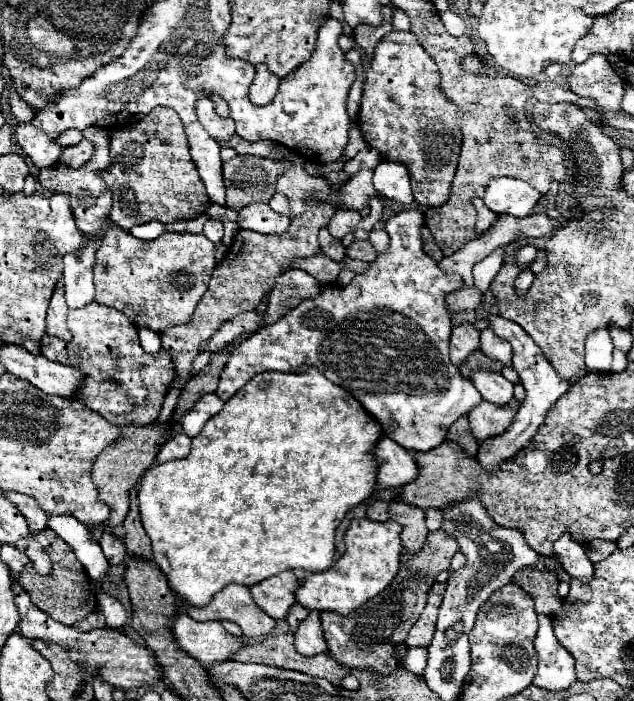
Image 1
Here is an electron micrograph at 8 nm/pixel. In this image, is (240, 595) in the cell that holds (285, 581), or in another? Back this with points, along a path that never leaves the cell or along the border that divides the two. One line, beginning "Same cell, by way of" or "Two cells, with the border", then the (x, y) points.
Two cells, with the border (249, 587), (253, 601), (258, 606), (260, 606), (260, 608), (265, 613), (268, 613), (270, 616), (272, 616), (272, 618), (275, 618), (277, 620)

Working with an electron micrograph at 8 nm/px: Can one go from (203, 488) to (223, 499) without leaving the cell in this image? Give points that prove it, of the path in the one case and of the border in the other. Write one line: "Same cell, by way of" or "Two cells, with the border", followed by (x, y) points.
Same cell, by way of (226, 490)

